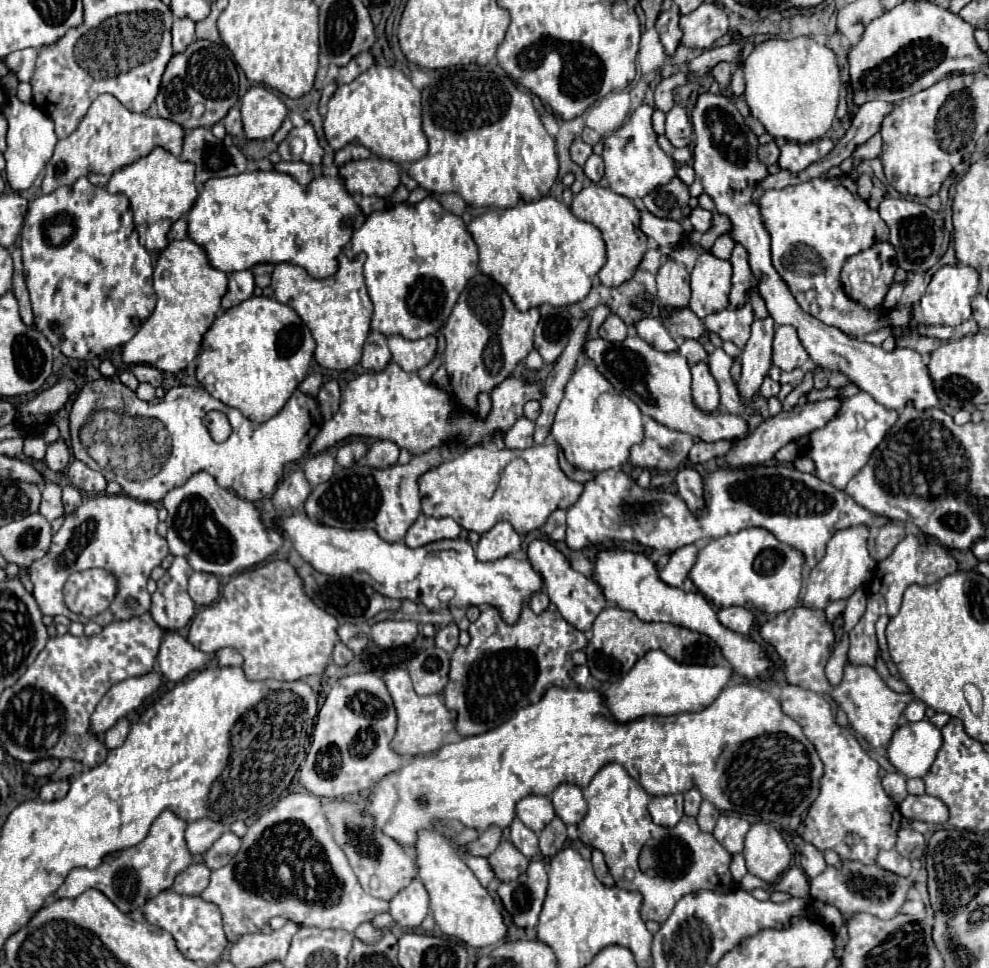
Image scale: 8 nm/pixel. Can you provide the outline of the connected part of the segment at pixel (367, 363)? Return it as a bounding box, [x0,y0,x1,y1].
[362,332,392,372]

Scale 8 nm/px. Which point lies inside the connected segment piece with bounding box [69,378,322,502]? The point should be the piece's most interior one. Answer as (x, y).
(251, 461)

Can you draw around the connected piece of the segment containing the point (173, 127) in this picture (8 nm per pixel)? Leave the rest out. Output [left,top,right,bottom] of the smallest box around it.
[42,94,186,194]

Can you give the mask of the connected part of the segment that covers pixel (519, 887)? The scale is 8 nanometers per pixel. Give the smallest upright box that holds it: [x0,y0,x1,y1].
[498,860,548,928]

